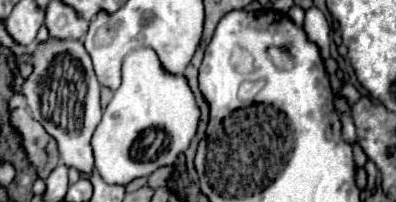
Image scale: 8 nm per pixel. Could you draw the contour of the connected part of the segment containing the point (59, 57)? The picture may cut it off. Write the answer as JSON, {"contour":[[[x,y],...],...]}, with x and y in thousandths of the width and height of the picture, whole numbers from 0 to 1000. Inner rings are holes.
{"contour":[[[139,193],[93,203],[78,262],[78,371],[58,401],[53,460],[68,500],[68,530],[114,649],[144,698],[154,797],[169,827],[189,827],[194,847],[230,856],[235,847],[235,738],[230,668],[255,589],[250,530],[250,401],[235,351],[235,312],[225,262],[210,233],[210,203],[184,193]]]}

